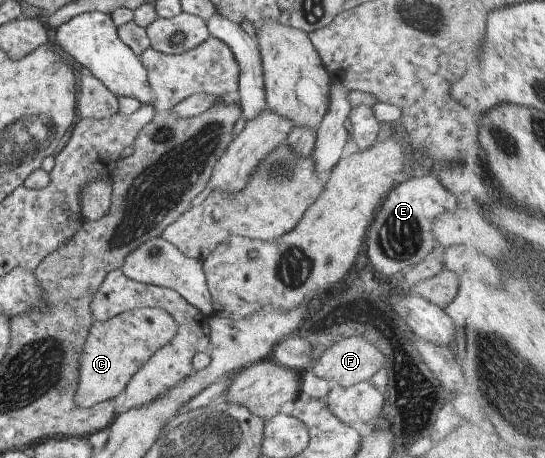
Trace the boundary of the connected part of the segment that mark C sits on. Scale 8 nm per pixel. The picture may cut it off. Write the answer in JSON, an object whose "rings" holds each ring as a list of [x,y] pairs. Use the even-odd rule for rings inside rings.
{"rings":[[[136,308],[107,320],[93,320],[81,347],[73,395],[75,405],[90,408],[94,404],[120,398],[132,375],[174,337],[176,330],[177,323],[173,317],[160,308]]]}

